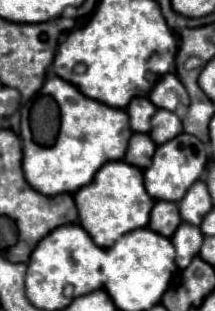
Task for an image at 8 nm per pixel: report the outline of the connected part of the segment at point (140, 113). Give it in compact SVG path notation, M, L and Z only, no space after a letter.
M146 96L132 98L126 112L130 116L130 128L134 132L150 132L150 118L154 116L156 106Z

